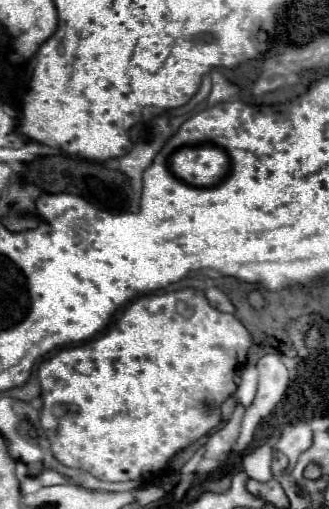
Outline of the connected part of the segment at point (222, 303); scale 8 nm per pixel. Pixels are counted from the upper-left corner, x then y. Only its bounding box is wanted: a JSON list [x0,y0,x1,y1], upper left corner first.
[206,287,236,313]

